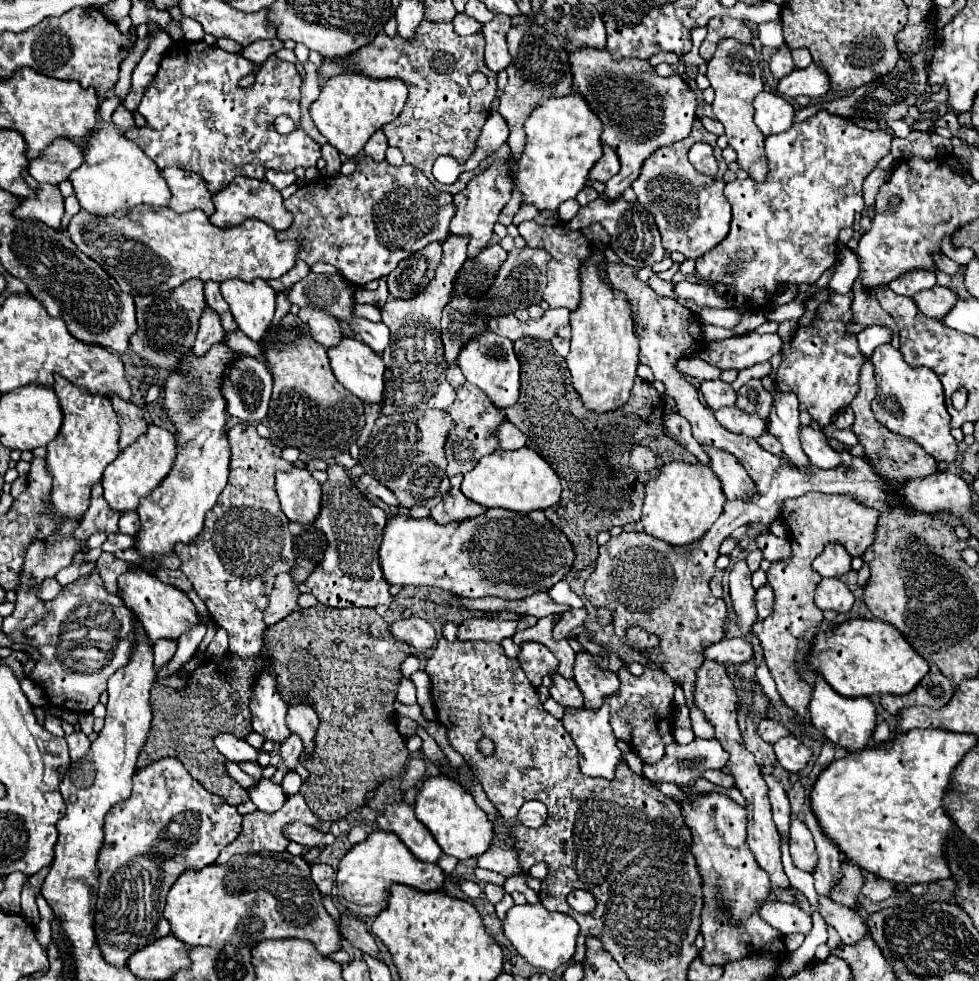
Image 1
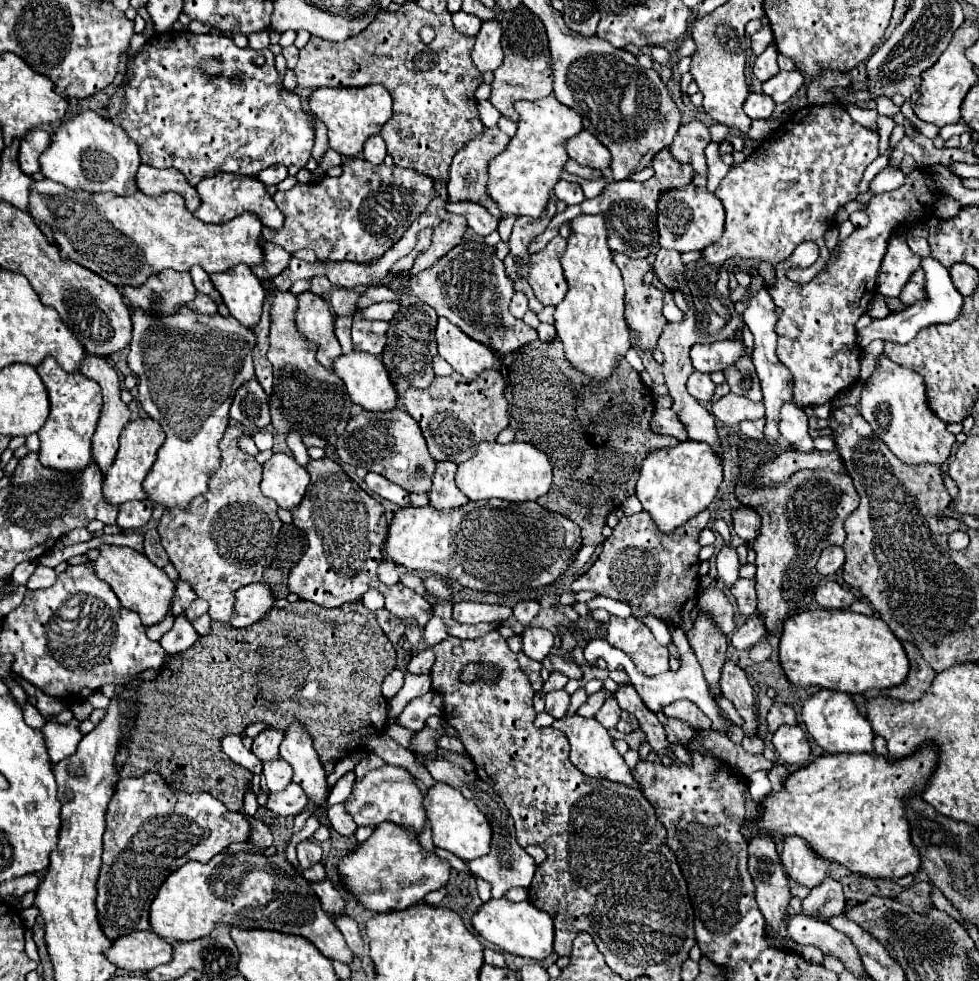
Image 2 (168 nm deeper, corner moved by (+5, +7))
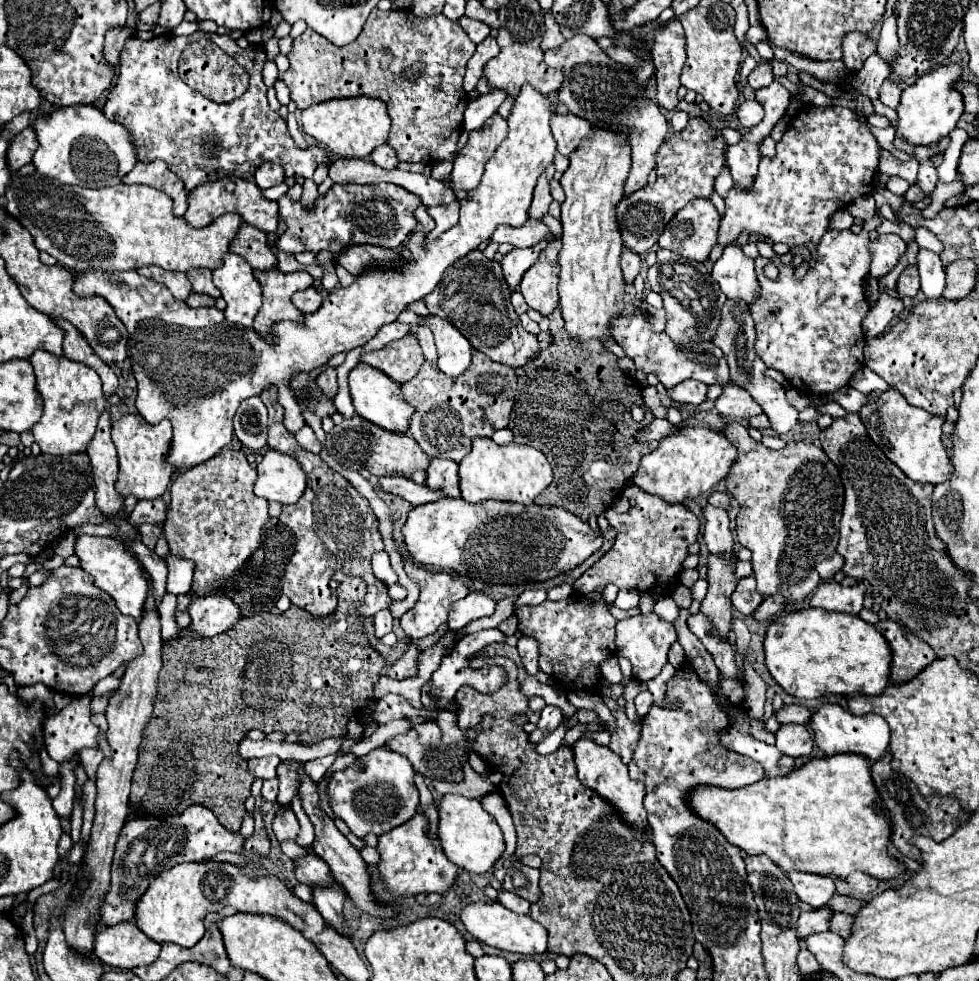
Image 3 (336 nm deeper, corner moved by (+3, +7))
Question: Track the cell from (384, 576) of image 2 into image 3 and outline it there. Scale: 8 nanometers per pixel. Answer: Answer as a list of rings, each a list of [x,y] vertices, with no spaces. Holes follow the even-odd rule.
[[[377,551],[373,553],[371,557],[371,565],[373,565],[373,573],[379,581],[383,581],[385,585],[393,585],[397,583],[397,575],[395,571],[391,569],[391,563],[389,563],[389,555],[385,551]]]

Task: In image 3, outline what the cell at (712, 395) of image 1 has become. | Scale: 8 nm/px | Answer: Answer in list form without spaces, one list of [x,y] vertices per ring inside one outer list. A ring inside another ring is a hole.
[[[683,381],[671,389],[667,389],[667,395],[675,403],[691,403],[699,405],[707,397],[707,385],[699,385],[699,381]]]

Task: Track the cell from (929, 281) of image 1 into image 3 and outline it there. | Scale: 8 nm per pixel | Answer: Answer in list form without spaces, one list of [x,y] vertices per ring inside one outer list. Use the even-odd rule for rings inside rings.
[[[879,235],[875,241],[869,243],[869,253],[869,275],[881,279],[897,265],[901,255],[905,253],[905,241],[899,235]]]

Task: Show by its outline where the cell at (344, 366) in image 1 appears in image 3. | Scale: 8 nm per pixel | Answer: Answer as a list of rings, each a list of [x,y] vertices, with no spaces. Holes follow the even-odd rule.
[[[357,365],[349,373],[349,389],[351,389],[351,401],[355,407],[355,413],[373,425],[389,431],[389,433],[407,433],[409,431],[409,419],[415,413],[415,409],[405,401],[401,393],[401,385],[387,379],[385,373],[379,373],[377,369],[371,369],[369,365]]]

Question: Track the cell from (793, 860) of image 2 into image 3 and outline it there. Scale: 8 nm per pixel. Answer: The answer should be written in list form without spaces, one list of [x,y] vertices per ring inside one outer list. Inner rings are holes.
[[[791,873],[789,879],[795,885],[799,901],[815,909],[827,905],[827,901],[835,893],[835,883],[829,877],[811,877],[811,873]]]

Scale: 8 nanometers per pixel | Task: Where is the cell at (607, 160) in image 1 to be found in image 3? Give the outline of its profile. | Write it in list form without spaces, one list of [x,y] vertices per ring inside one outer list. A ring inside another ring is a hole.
[[[557,111],[553,117],[551,117],[551,133],[557,141],[557,151],[561,155],[569,155],[577,149],[579,141],[583,137],[587,137],[591,133],[591,125],[589,121],[585,121],[583,117],[577,117],[569,111],[561,113]]]

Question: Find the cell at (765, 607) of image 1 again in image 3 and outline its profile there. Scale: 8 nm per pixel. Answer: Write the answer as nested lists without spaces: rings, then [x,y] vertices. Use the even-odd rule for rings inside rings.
[[[745,577],[745,579],[739,579],[739,585],[731,597],[733,601],[733,607],[741,613],[741,615],[753,615],[755,609],[761,605],[763,601],[763,595],[757,591],[755,587],[755,577]]]

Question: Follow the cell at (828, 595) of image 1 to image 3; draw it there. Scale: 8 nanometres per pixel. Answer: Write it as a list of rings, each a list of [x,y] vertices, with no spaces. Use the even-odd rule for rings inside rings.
[[[827,581],[819,585],[809,605],[829,609],[829,611],[843,611],[849,615],[859,615],[859,611],[863,609],[863,595],[865,595],[863,583],[843,587],[841,583]]]

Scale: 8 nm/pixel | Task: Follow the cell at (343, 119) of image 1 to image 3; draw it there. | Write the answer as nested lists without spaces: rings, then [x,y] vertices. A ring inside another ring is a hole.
[[[351,97],[339,101],[325,101],[323,105],[311,105],[301,115],[303,131],[311,135],[317,143],[325,145],[337,157],[357,157],[363,159],[371,155],[377,145],[383,145],[389,135],[391,119],[387,115],[387,107],[381,101],[371,97]]]

